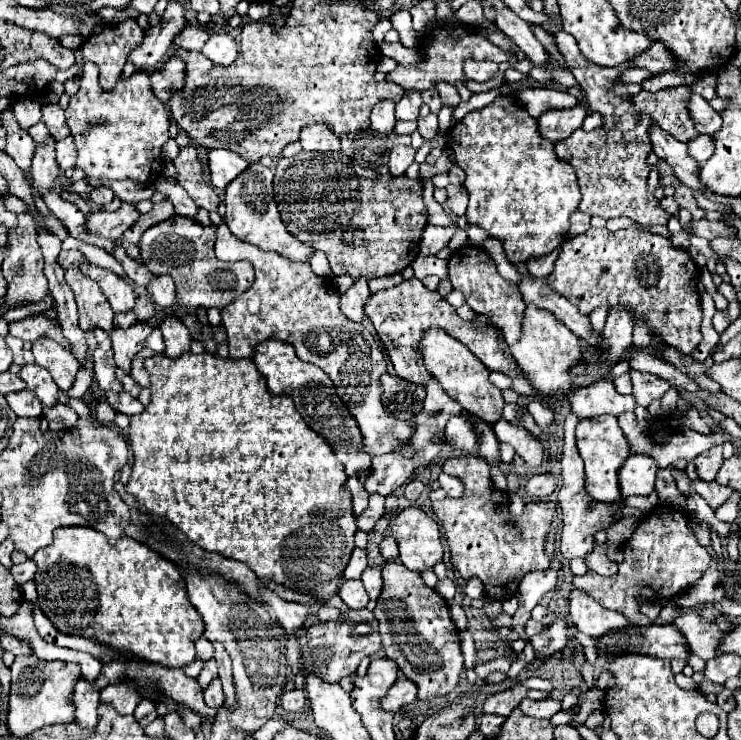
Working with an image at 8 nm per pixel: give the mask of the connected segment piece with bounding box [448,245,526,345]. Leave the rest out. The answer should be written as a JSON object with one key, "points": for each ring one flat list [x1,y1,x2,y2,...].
{"points":[[466,245,458,251,454,251,450,261,448,261,448,273,450,273,452,287,456,291,464,293,468,307,474,309,476,313,488,315,490,321,498,329,502,329,508,345,514,345,518,341,518,337,522,337,520,329,522,329,522,315,524,315,524,309,526,309,522,295,516,287,512,287,506,279,500,277,500,273,496,271,494,259,484,249,474,247,474,245]]}

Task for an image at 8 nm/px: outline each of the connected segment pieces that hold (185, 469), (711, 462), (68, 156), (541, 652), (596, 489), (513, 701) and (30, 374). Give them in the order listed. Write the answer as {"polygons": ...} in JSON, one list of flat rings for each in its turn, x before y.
{"polygons":[[[186,353,186,355,180,355,178,359,170,359,166,355,154,355,154,357,146,359,144,367,150,375,152,399,146,405,144,413,130,417,128,441,134,451,134,465,132,465,130,481,126,483,126,491,138,499,140,509,150,515,166,517,174,527,178,527,196,545,202,545,208,551,216,551,228,559,246,563,258,575,258,579,266,579,266,581,290,587,292,591,298,591,304,595,314,595,324,601,328,597,332,597,338,591,338,587,342,585,344,569,346,569,348,559,354,549,356,519,352,515,352,497,344,489,344,483,348,477,344,473,344,465,336,459,334,451,330,447,326,447,326,441,322,441,322,437,318,433,314,433,304,423,304,419,298,415,292,399,270,395,270,391,266,387,266,379,254,367,252,359,230,361,230,359,220,359,212,353,202,353,202,355]],[[714,447,712,451,704,451,700,453,694,463,696,463,696,469,698,469,698,477,702,481,714,481,720,465,722,465,724,457,722,457,722,451,720,447]],[[66,137,66,139,56,143,56,161,58,161,62,171,72,169,76,165,76,155,78,155,78,151,74,147,74,139,72,137]],[[556,617,544,631,534,635,530,643,538,659,558,655,566,647,566,621,562,617]],[[602,415,598,419,582,419,576,427,576,445,580,457,584,461,584,479,586,493,598,503,618,503,622,501,622,493,618,491,618,467,628,459,630,445,618,425,614,415]],[[516,685,516,687,512,687,512,689,506,689,506,691,488,695,488,697,484,699,482,711,508,717,510,711,512,711,522,699,526,699,526,697,528,697,528,699,544,699,544,697,548,697,548,695,546,695,544,691,526,689,526,687,522,687,522,685]],[[22,367,18,375,26,383,26,389,34,393,44,407,54,407,58,403,58,387,46,369]]]}

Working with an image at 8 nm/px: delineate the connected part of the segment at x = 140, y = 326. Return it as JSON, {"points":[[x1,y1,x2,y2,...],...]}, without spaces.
{"points":[[134,323,128,329,116,329,116,333,112,335,114,359,124,373,130,373,130,363,134,355,144,347,144,341,150,333,152,327,148,323]]}

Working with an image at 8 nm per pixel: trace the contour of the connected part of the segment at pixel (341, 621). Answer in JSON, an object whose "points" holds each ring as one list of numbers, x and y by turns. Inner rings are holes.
{"points":[[348,609,338,617,338,621,314,623,300,637,302,665,326,683,338,683,342,677,354,675,360,661,364,657,376,655,380,647,382,643,378,633,378,619,368,609]]}

